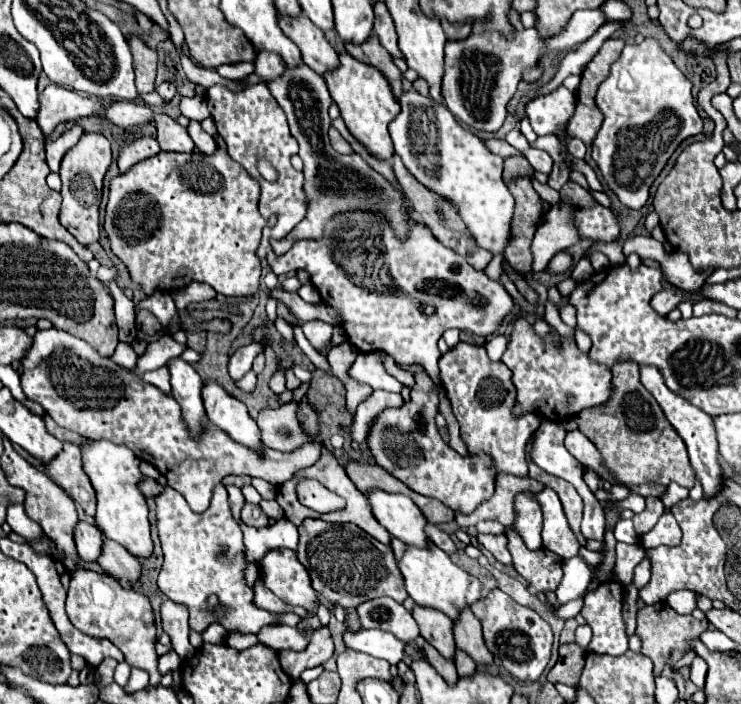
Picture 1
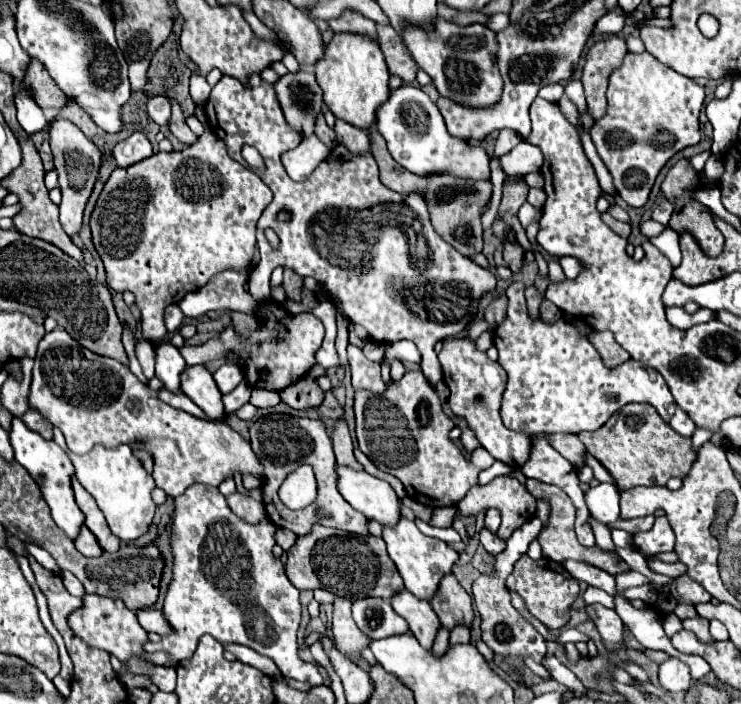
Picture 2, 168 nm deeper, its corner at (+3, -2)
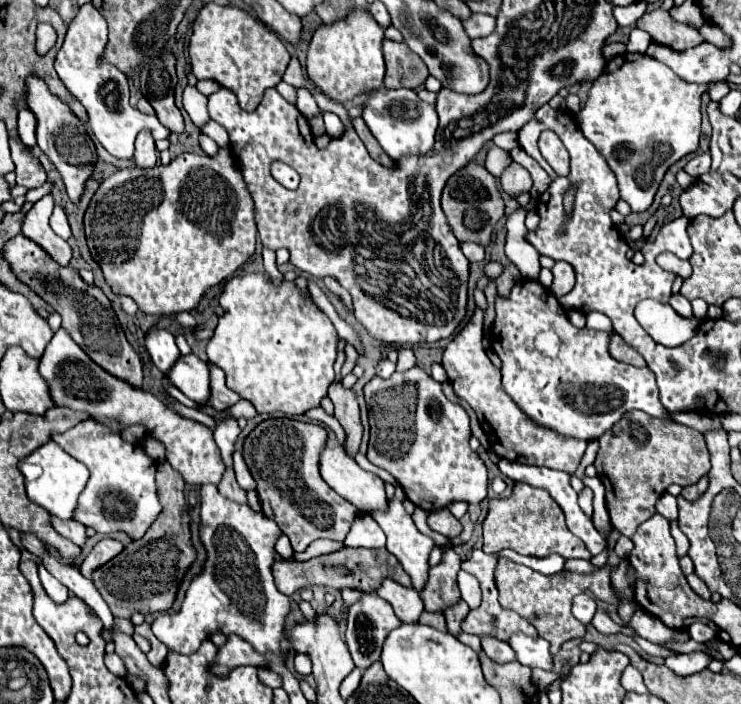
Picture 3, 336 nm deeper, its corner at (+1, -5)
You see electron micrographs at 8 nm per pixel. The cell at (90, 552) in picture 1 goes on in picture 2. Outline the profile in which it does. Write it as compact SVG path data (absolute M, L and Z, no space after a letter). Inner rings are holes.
M13 416L11 420L11 428L9 428L9 440L11 446L15 450L15 460L35 478L35 482L41 488L41 494L45 498L45 502L51 508L51 516L55 520L55 524L67 534L67 538L75 540L79 536L81 524L85 524L85 516L83 512L77 508L75 500L73 500L73 490L71 490L71 476L73 476L73 464L69 460L69 456L53 442L53 440L45 440L41 434L31 432L25 422L17 416Z

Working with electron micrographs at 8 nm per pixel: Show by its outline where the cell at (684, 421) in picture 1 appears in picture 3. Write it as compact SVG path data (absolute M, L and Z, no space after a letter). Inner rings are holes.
M521 279L507 297L495 299L497 319L491 327L491 347L503 361L503 389L539 425L577 439L593 441L611 429L627 411L641 409L653 417L669 417L659 403L655 375L649 367L633 367L609 355L609 331L577 329L571 325L557 297L539 281Z

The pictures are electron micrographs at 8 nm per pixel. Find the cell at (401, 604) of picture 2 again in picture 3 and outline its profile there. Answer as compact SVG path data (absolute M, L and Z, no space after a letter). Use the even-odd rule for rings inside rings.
M383 579L377 595L391 603L395 615L403 623L415 623L423 613L423 601L419 599L419 593L413 587L403 587L393 579Z

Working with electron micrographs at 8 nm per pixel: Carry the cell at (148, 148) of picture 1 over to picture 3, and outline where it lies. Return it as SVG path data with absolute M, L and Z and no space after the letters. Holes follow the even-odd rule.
M141 131L137 135L137 143L135 143L135 159L137 167L155 167L157 165L157 149L155 149L155 141L151 131Z

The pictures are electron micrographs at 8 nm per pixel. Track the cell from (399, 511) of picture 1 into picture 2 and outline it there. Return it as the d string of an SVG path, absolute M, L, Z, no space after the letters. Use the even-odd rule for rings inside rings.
M339 468L339 492L345 500L365 514L369 520L375 520L383 526L397 526L401 520L401 504L393 488L367 472L355 472L351 468Z

